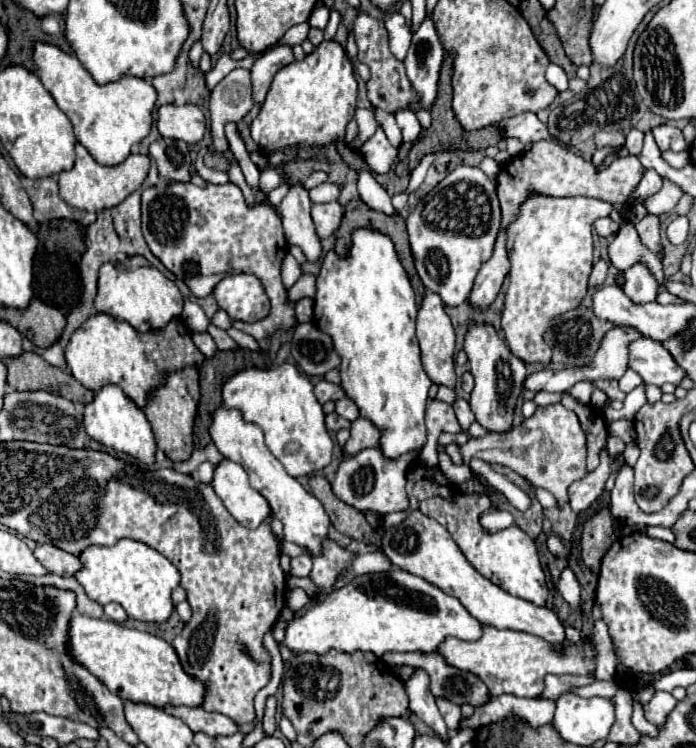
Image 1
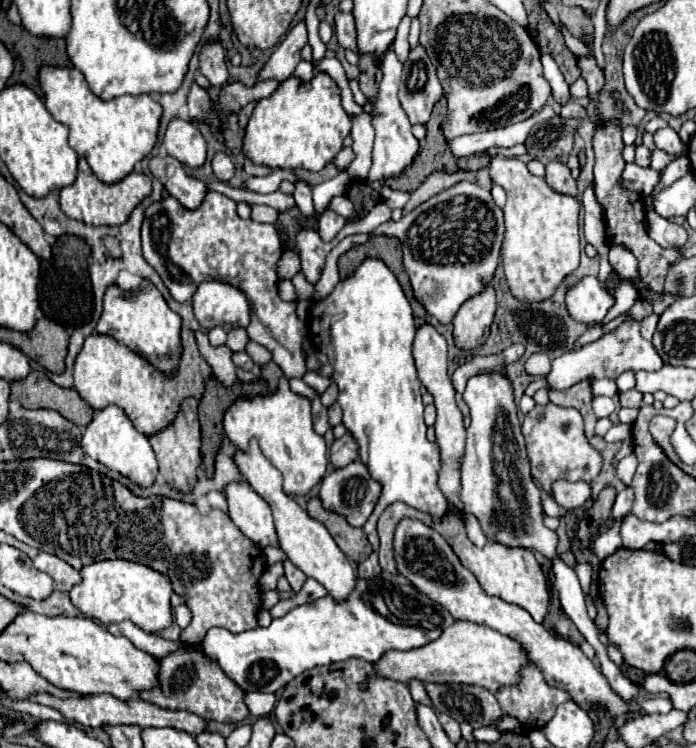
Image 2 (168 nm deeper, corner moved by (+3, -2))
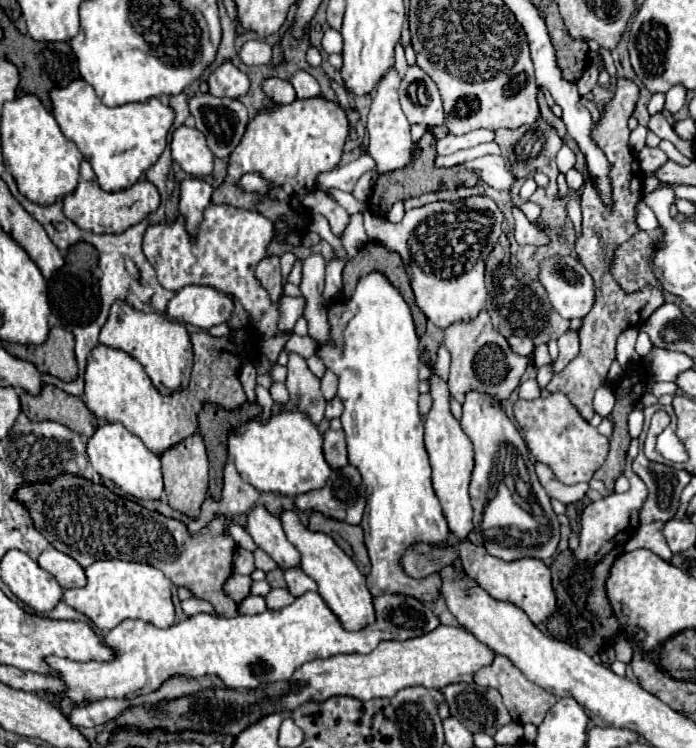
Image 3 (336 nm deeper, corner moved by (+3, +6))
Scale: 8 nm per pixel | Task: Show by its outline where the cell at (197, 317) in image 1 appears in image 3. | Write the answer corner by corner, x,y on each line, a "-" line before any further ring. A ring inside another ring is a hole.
256,386
256,400
262,404
262,410
264,412
272,412
272,396
270,396
270,392
268,392
268,388
264,388
264,386

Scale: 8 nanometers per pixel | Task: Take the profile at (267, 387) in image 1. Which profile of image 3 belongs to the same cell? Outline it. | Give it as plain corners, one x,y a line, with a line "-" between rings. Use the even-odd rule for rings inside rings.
278,410
268,420
262,416
248,420
228,436
228,454
240,476
262,492
280,492
296,496
314,488
322,488
332,472
322,452
322,434
306,412

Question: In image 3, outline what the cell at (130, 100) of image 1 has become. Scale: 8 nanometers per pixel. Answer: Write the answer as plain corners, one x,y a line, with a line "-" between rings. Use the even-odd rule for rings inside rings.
82,78
72,80
64,88
52,88
50,98
52,114
62,134
78,146
84,158
92,164
98,184
108,192
132,186
138,178
142,178
142,172
148,170
166,148
166,136
172,126
174,112
158,98
110,108
100,102
94,88

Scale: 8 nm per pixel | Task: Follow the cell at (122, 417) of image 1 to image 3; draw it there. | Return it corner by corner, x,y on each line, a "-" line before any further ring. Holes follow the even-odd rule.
102,422
96,432
88,440
88,458
94,470
102,476
112,480
120,486
126,494
134,496
136,500
142,498
160,498
162,494
162,472
160,472
160,458
146,444
134,436
122,422

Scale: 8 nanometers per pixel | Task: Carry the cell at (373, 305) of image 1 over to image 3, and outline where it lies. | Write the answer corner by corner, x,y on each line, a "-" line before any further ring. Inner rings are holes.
378,270
360,276
352,298
334,300
328,306
330,344
322,344
316,352
318,358
338,376
338,398
344,402
340,416
348,442
348,460
354,464
366,484
366,510
362,518
364,540
368,546
372,570
366,578
368,590
378,596
384,592
400,592
430,602
440,596
440,576
432,574
422,580
412,580
402,572
398,560
406,546
422,540
440,544
448,536
448,522
442,514
438,496
430,480
430,460
424,448
424,422
418,414
418,368
420,368
420,338
416,336
412,314
400,290

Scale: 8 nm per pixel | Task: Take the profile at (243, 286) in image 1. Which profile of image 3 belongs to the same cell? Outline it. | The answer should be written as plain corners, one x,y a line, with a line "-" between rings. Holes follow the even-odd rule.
184,286
176,296
168,302
168,316
198,326
202,330
208,330
216,324
228,322
234,312
234,300
212,288
212,286

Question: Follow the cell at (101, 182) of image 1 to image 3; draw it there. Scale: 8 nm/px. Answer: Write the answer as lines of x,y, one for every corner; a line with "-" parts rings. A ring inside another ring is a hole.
82,160
80,164
80,182
76,186
74,192
70,192
66,198
64,198
64,214
76,222
80,228
84,230
90,230
90,232
112,232
112,234
118,234
118,232
124,232
124,228
140,222
148,212
156,210
160,204
160,196
158,196
158,190
152,182
148,182
146,178
138,180
136,184
132,184
130,188
126,190
118,190
118,192
106,192
98,186
96,182
96,176
92,172
92,166
88,160

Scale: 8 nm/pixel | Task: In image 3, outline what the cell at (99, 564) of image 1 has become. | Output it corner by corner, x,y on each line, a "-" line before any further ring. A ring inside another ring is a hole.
98,560
86,568
86,578
88,584
84,588
68,588
64,592
64,602
88,616
98,630
108,632
126,618
140,618
156,628
174,624
172,582
158,568
126,560

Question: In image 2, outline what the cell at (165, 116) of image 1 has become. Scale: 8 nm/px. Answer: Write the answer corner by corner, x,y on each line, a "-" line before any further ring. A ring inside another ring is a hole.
174,118
164,134
164,146
168,156
184,166
200,168
206,162
206,142
192,122

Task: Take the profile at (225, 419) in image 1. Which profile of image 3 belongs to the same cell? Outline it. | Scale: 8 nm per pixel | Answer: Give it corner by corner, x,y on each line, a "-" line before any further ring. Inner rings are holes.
282,510
280,520
286,532
286,538
292,542
292,546
300,552
300,568
318,584
318,594
324,598
324,602
330,606
330,610
340,618
344,628
356,630
374,620
374,608
372,608
372,594
366,588
366,580
360,574
354,560
324,532
314,532
306,528
298,514
294,510

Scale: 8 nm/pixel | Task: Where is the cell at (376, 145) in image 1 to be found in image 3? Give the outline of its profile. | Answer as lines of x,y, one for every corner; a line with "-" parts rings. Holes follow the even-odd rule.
418,64
410,66
400,82
400,104
410,124
438,126
444,122
438,86

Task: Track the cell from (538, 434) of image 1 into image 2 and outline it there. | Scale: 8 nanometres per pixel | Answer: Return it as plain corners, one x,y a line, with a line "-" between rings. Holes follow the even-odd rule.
552,402
546,406
534,406
528,412
528,420
522,422
522,434
532,464
532,478
538,480
546,492
550,492
554,480
592,482
602,468
602,454
588,444
582,416
576,408
562,408

